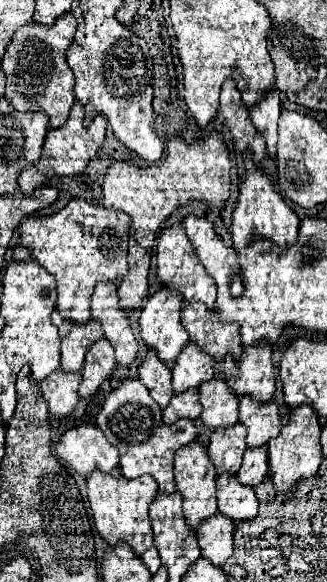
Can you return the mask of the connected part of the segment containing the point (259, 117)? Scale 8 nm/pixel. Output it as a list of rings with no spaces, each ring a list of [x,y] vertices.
[[[273,86],[259,104],[251,106],[251,120],[257,126],[257,130],[265,136],[267,140],[267,152],[271,158],[275,158],[275,146],[277,146],[277,120],[281,114],[279,106],[279,92]]]

